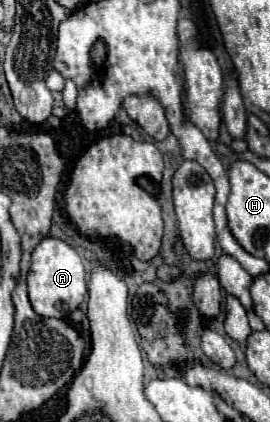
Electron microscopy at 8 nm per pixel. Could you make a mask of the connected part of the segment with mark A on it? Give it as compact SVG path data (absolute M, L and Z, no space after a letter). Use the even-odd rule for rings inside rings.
M45 236L31 254L27 288L29 288L31 306L37 314L51 316L51 318L69 318L69 314L75 308L79 308L79 304L85 300L85 294L87 294L85 268L75 248L69 246L65 240Z

